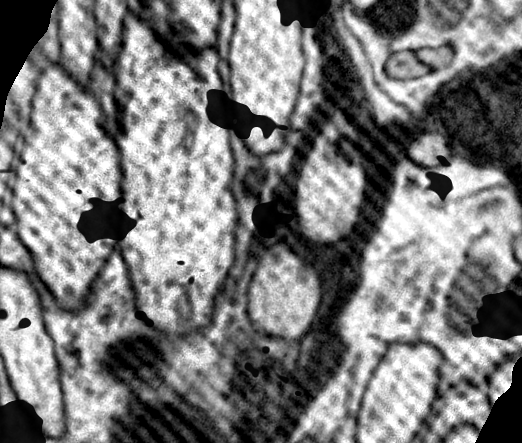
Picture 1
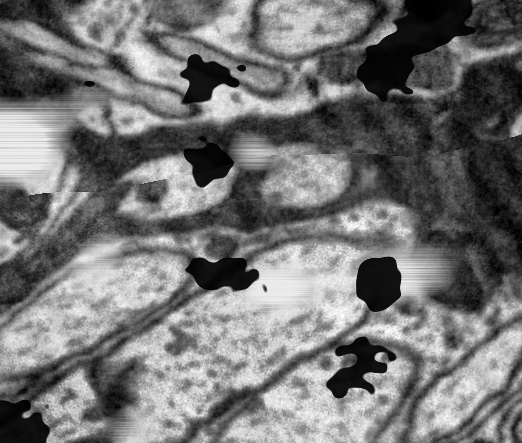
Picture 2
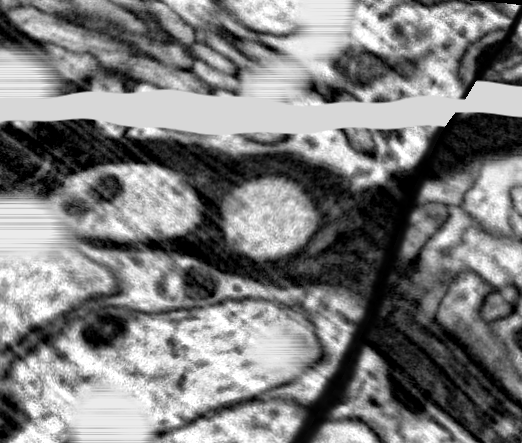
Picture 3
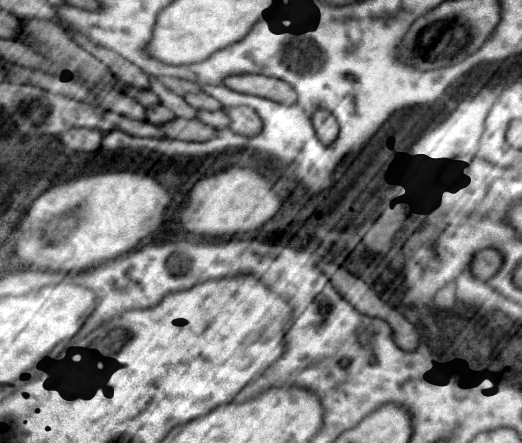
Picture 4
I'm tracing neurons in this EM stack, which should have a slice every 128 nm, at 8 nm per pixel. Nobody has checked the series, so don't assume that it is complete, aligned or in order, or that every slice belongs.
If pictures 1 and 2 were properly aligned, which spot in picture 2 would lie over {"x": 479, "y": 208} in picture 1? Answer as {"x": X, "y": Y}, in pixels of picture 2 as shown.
{"x": 135, "y": 39}

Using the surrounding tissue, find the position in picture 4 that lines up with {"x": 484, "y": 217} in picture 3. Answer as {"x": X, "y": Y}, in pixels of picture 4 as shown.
{"x": 490, "y": 170}

